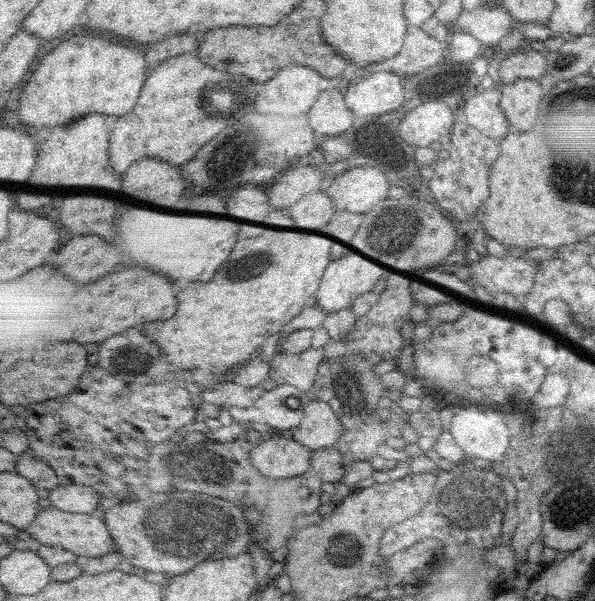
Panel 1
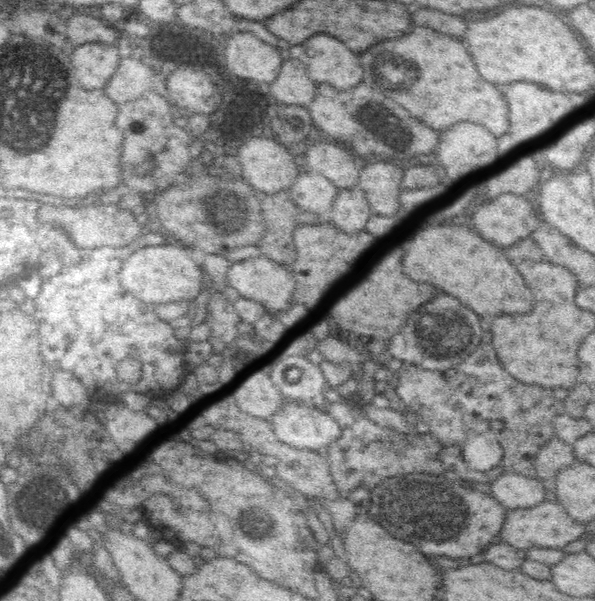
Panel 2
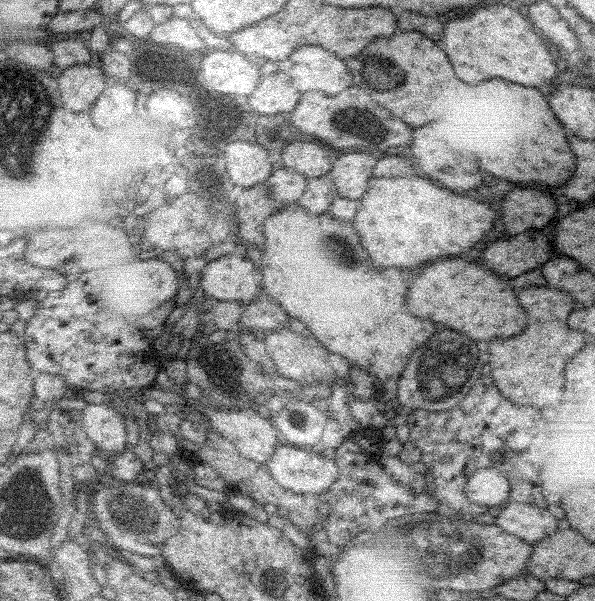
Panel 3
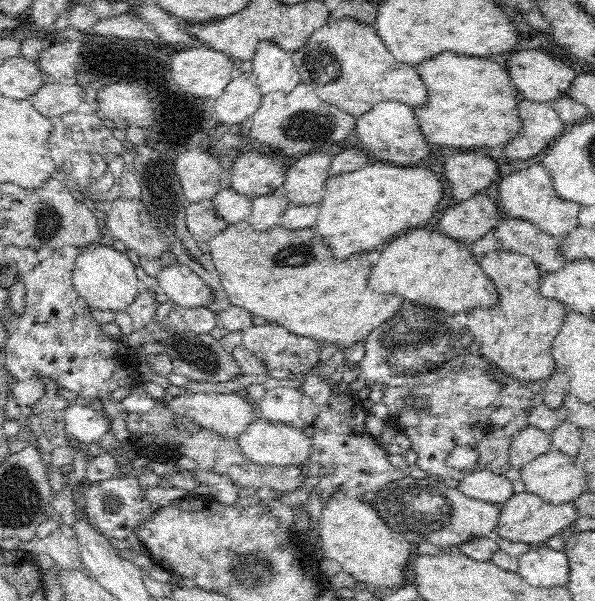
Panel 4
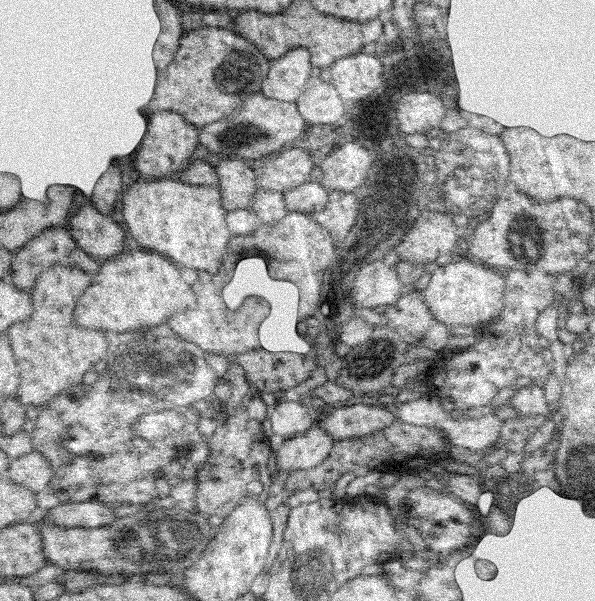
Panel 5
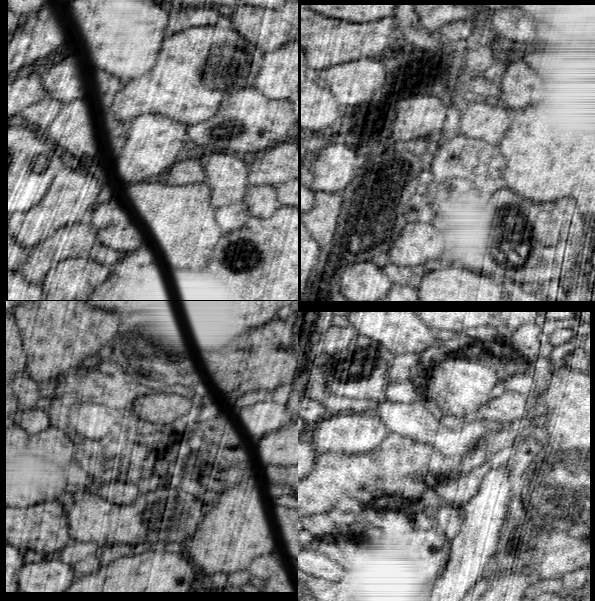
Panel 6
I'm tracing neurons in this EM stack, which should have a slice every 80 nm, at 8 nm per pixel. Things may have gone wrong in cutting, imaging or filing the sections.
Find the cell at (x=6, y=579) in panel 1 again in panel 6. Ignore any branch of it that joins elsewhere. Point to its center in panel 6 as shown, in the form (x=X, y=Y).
(x=43, y=580)

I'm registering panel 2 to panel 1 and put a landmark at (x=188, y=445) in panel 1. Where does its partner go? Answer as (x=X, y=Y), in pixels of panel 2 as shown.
(x=403, y=426)

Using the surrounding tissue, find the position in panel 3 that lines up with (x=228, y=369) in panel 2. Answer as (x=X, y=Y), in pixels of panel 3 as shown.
(x=199, y=377)

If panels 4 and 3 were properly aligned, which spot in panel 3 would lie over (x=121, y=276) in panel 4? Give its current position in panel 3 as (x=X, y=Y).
(x=153, y=280)

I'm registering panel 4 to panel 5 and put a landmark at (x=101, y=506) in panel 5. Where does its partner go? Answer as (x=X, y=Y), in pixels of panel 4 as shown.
(x=462, y=475)

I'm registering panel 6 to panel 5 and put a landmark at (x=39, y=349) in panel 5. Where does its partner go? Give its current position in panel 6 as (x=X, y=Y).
(x=45, y=333)

